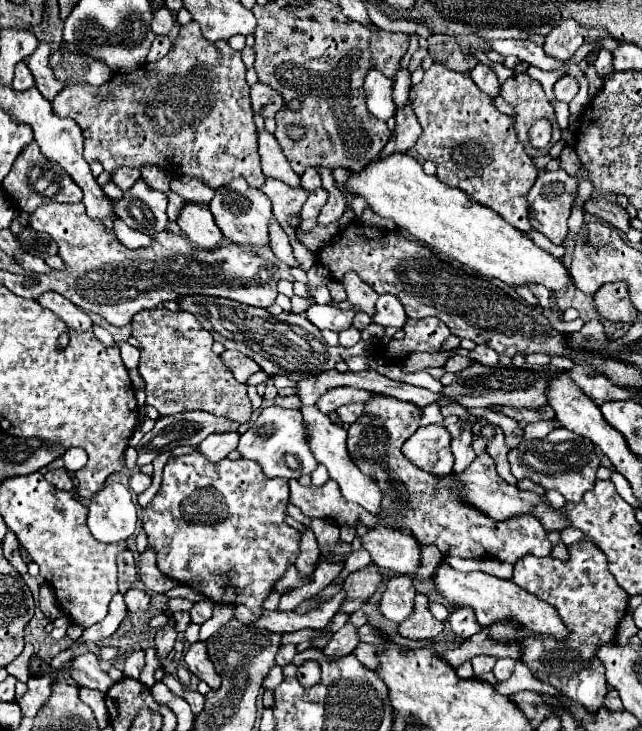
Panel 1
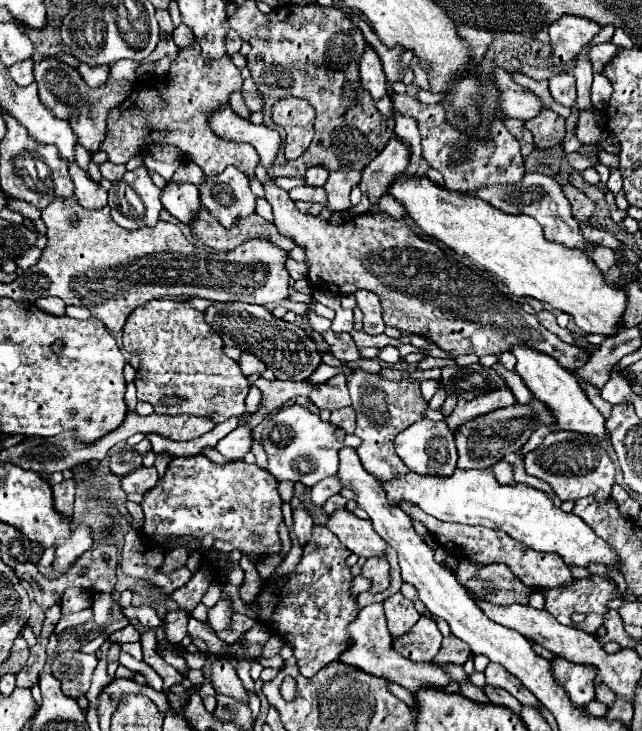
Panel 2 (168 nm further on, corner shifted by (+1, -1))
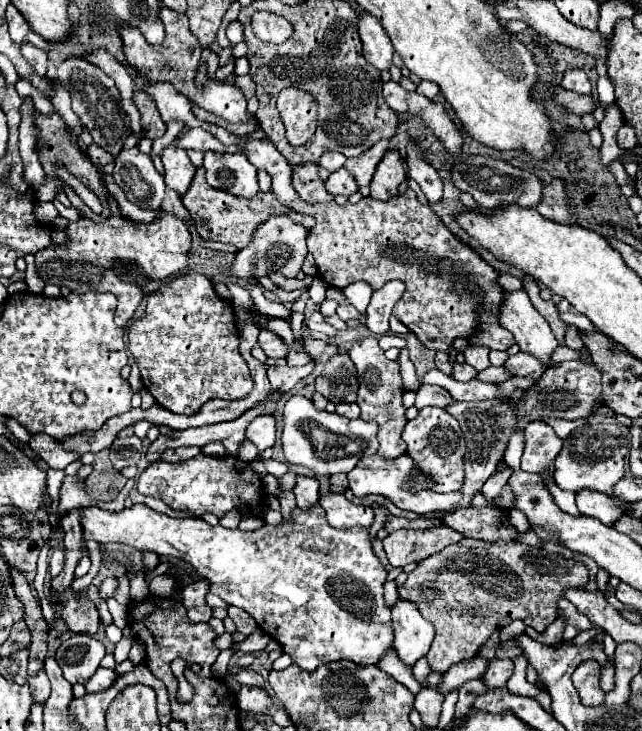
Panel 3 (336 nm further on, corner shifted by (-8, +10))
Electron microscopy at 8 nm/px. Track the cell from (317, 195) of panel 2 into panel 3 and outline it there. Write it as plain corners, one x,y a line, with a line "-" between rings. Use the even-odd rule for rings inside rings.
343,167
339,171
335,171
329,177
329,181
325,181
325,185
327,185
327,189
333,195
345,195
345,197
349,197
349,195
353,195
353,193
359,191
359,185
357,185
355,177
347,169
343,169

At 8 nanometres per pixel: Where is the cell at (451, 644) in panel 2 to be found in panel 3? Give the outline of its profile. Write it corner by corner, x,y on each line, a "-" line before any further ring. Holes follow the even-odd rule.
461,539
459,543
445,547
441,553
433,553
431,557
419,561
397,591
399,599
413,601
421,615
435,625
437,638
426,657
433,671
445,673
451,665
475,657
495,629
501,629
515,619
521,619
527,627
543,633
547,625
557,619
557,601
565,597
565,589
585,585
587,581
589,569
577,559
567,559
559,553
547,553
519,541

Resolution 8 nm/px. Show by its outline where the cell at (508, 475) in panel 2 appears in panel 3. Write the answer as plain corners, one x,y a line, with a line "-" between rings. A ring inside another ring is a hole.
511,467
505,469
505,471
501,471
501,473
493,473
493,475
485,481
485,485
483,485
483,489
481,489
481,491
485,491
485,497
489,497
489,499
497,497
497,493
499,493
501,487
507,483
507,479
511,477
511,473
513,473

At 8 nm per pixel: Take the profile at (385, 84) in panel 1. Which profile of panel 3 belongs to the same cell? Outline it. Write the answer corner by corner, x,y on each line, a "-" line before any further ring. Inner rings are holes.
361,13
357,21
357,31
363,43
363,57
379,71
389,69
393,57
393,45
387,33
381,29
379,21
369,13

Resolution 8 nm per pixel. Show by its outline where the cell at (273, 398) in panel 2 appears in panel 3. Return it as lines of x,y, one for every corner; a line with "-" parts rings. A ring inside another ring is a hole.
273,393
267,397
267,401
263,401
261,405
257,405
255,409
251,409
249,413
243,413
241,417
237,417
235,421
227,421
227,423
213,423
213,425
205,425
205,427
197,427
197,429
185,429
185,431
171,431
169,435
161,435
159,439
155,439
149,447
147,447
147,461
157,461
163,453
163,449
173,449
173,447
187,447
187,445
207,445
213,441
219,441
225,445
227,455
237,455
239,445
245,439
245,429
247,425
265,409
265,405
273,399

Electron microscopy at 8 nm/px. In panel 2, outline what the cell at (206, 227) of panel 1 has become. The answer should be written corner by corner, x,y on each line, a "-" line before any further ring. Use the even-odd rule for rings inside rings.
170,182
164,190
162,190
162,206
174,216
178,218
182,224
192,226
196,212
200,212
202,204
200,204
200,194
196,186
178,186
176,182

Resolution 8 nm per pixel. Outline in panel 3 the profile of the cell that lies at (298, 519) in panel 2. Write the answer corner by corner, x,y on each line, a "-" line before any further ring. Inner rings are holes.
297,475
293,493
297,497
297,507
309,509
309,505
315,505
317,499
319,499
319,481
313,479
313,477

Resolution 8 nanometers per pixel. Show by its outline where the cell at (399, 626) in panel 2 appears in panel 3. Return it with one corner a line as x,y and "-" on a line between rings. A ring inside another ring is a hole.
397,601
393,611
393,629
395,629
395,651
399,659
413,669
417,659
425,657
433,639
435,629
433,625
423,619
417,605
411,601

